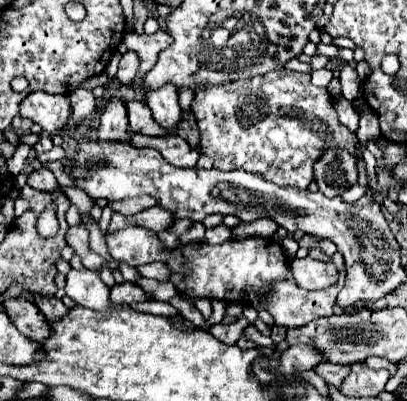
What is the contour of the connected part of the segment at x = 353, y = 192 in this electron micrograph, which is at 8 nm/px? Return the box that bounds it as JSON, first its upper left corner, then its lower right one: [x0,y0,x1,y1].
[341,183,367,203]

